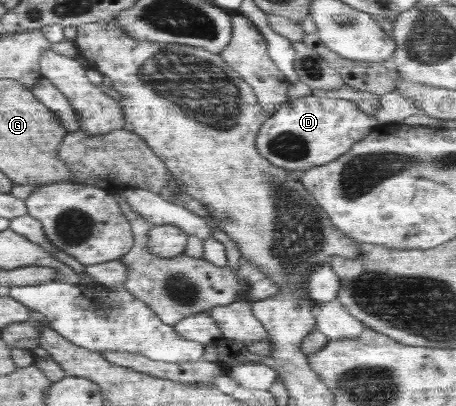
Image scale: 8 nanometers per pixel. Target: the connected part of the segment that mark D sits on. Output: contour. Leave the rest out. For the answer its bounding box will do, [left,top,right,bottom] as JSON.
[256,94,377,173]

